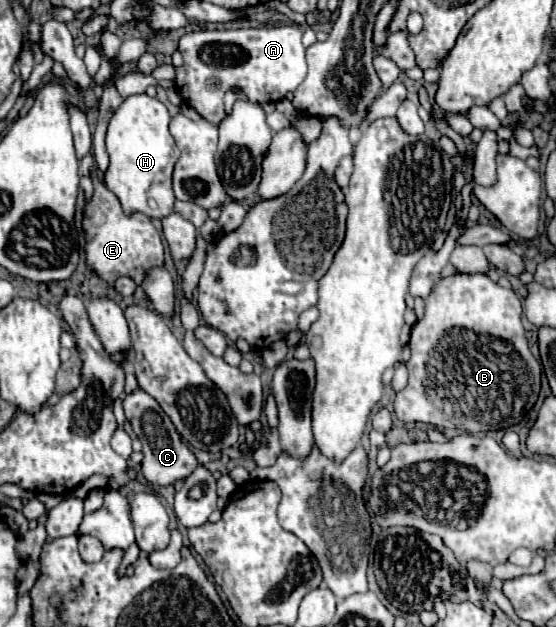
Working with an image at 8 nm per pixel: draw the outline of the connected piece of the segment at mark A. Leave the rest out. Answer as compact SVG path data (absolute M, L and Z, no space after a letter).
M297 24L271 26L271 28L239 28L239 30L199 30L181 36L179 52L183 54L183 66L175 68L175 84L183 102L195 108L207 122L219 126L223 120L223 96L225 92L239 88L251 102L279 102L287 92L297 90L297 86L307 76L305 46L301 44L301 28Z

